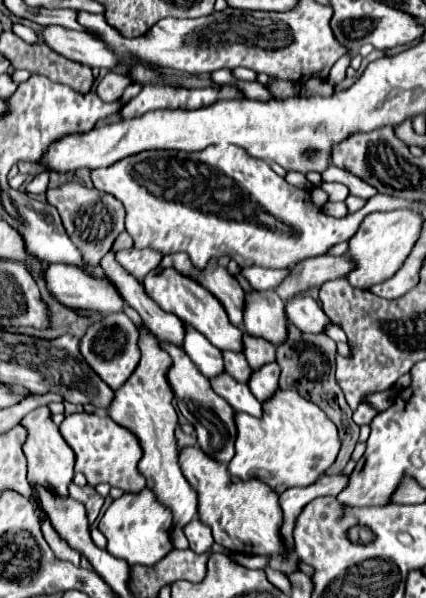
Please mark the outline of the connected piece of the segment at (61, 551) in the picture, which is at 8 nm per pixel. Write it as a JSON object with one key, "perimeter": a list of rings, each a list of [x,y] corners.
{"perimeter":[[[44,520],[44,538],[48,540],[48,546],[52,548],[52,552],[58,560],[66,560],[66,562],[72,562],[72,564],[80,562],[80,554],[76,550],[68,548],[68,544],[56,534],[56,530],[50,526],[48,520]]]}

